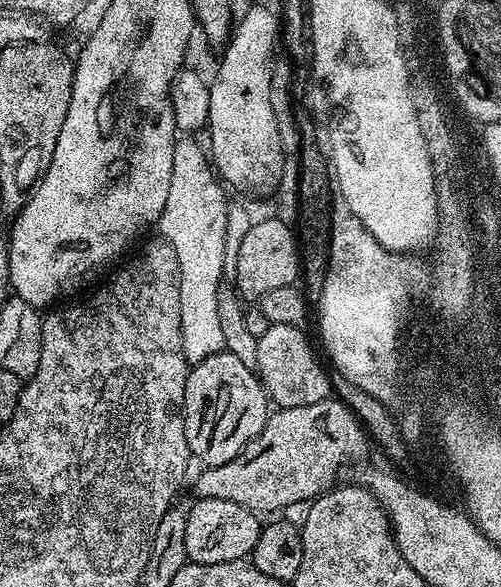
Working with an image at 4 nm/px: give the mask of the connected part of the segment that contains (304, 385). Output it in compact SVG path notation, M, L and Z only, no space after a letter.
M272 324L263 334L257 335L256 373L263 390L266 391L267 399L275 407L300 408L331 397L332 390L329 380L326 379L326 370L318 363L309 340L301 334L302 332L296 326Z

